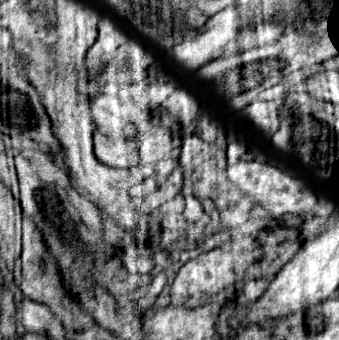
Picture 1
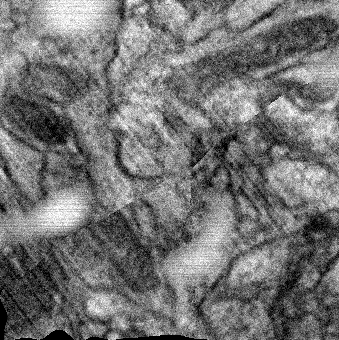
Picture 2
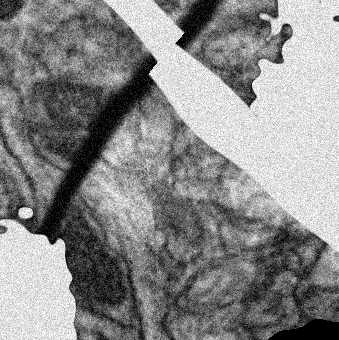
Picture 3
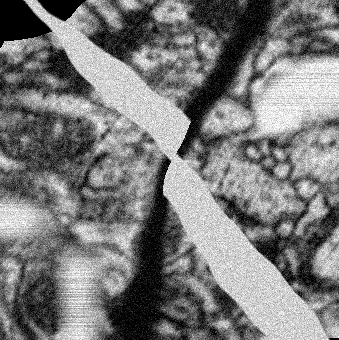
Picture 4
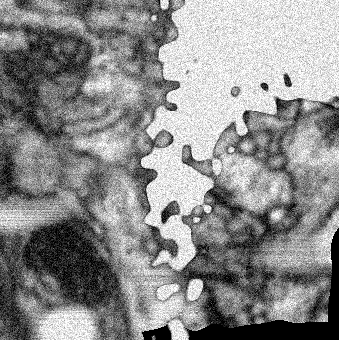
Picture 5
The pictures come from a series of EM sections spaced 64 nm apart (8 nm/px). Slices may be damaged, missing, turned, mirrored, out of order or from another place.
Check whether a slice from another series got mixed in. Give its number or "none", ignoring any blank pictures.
none

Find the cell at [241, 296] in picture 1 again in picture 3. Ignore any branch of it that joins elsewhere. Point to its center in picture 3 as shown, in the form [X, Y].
[285, 279]

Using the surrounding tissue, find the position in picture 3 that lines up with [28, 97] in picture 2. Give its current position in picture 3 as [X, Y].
[54, 121]

